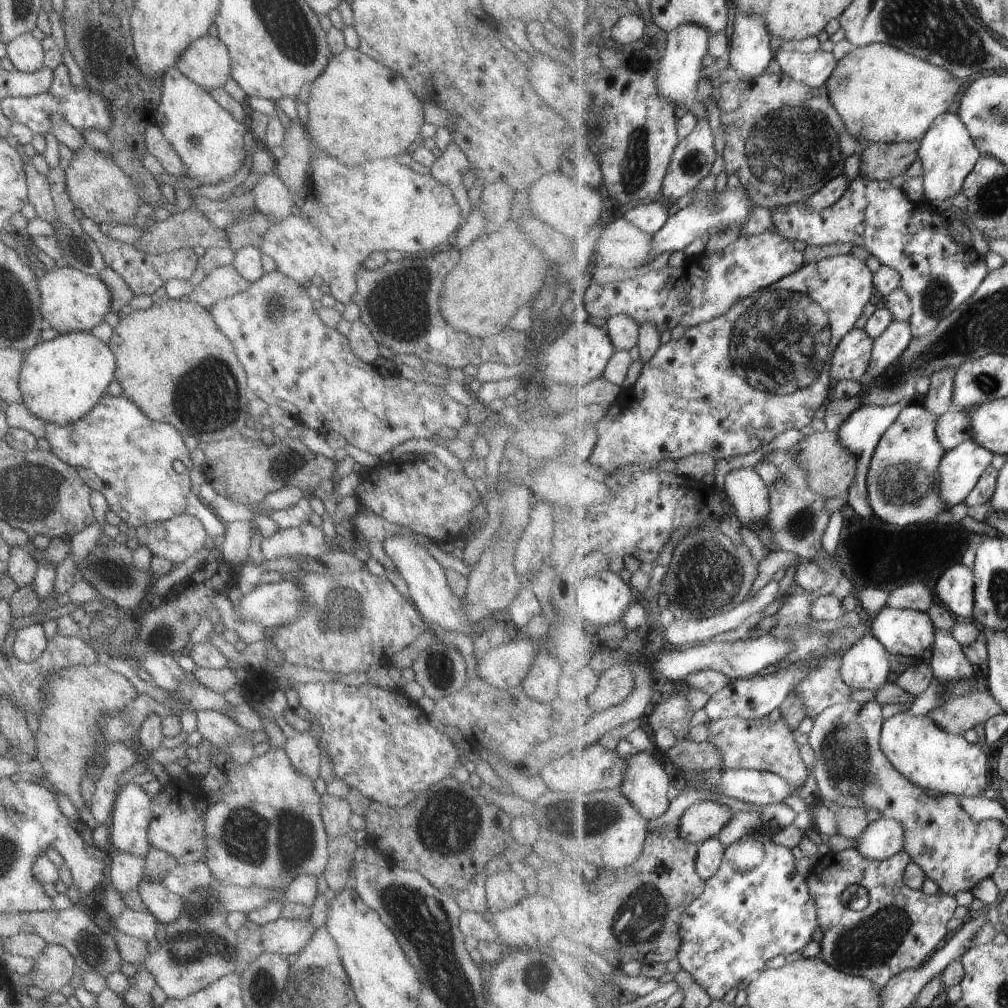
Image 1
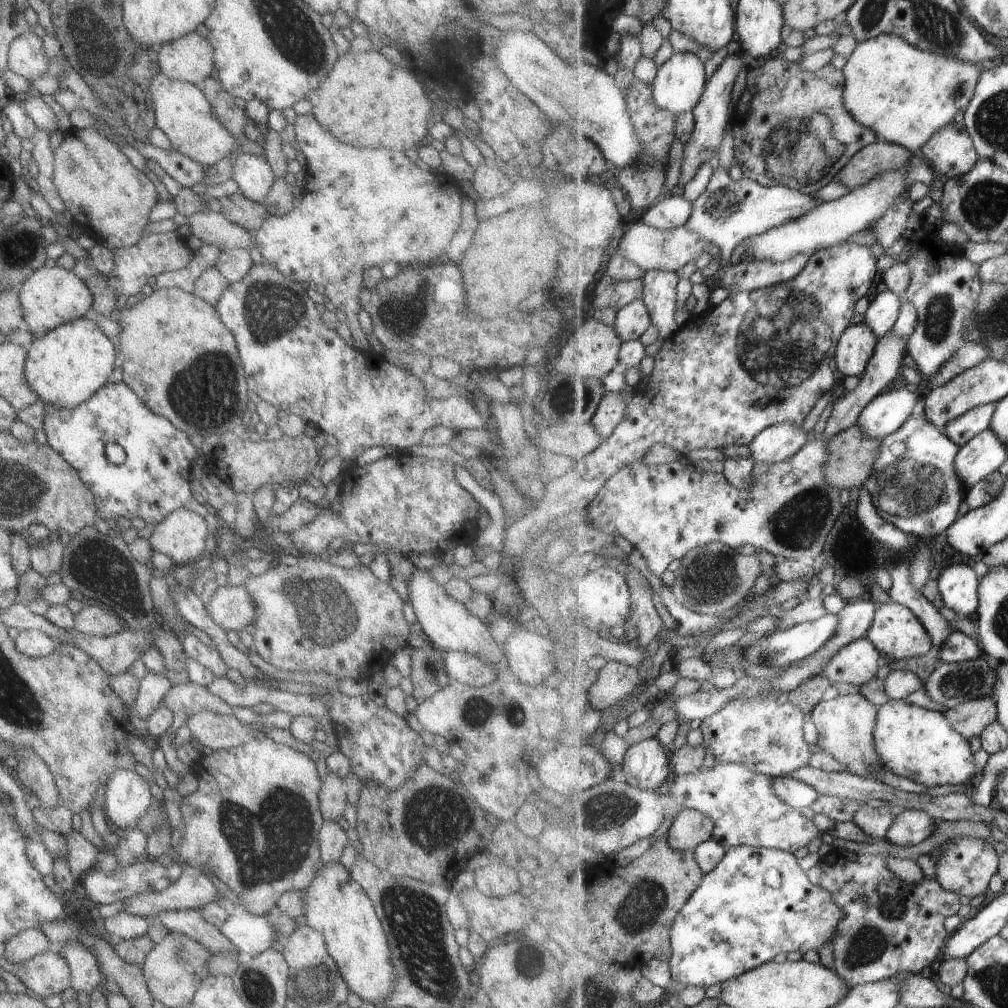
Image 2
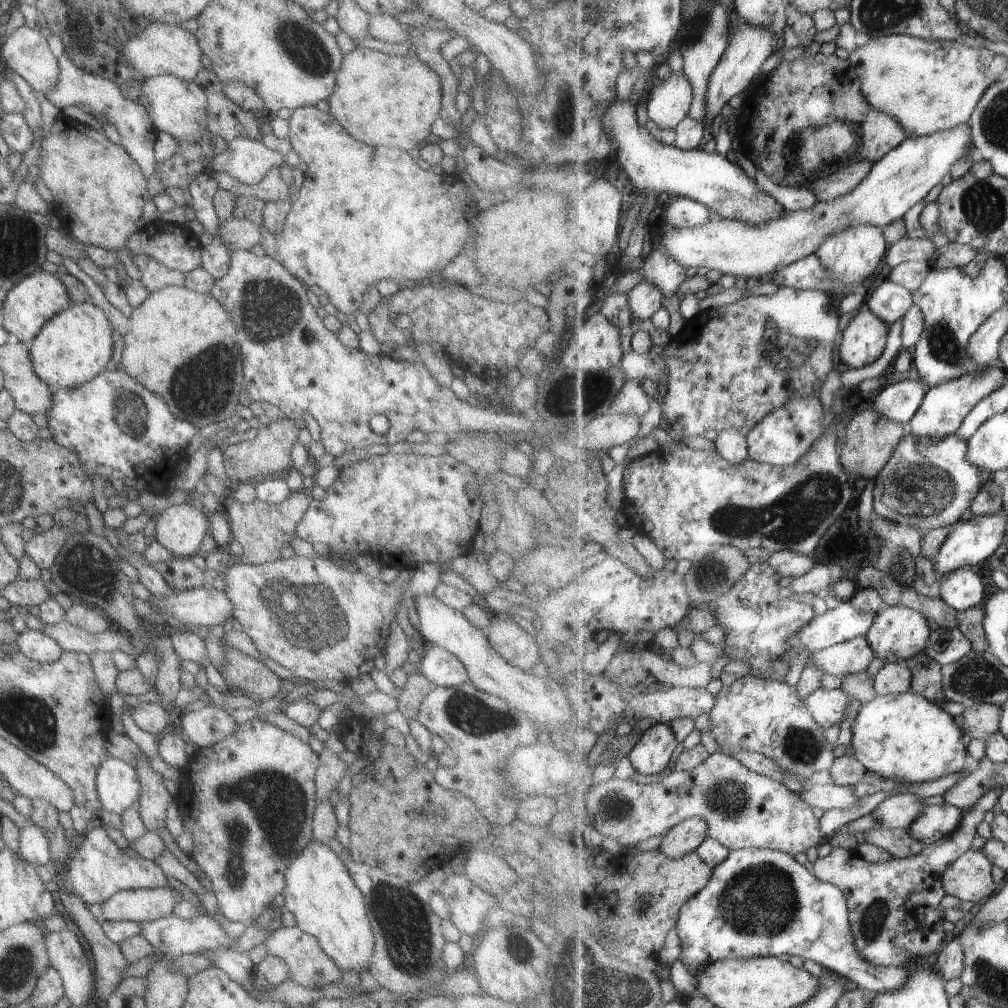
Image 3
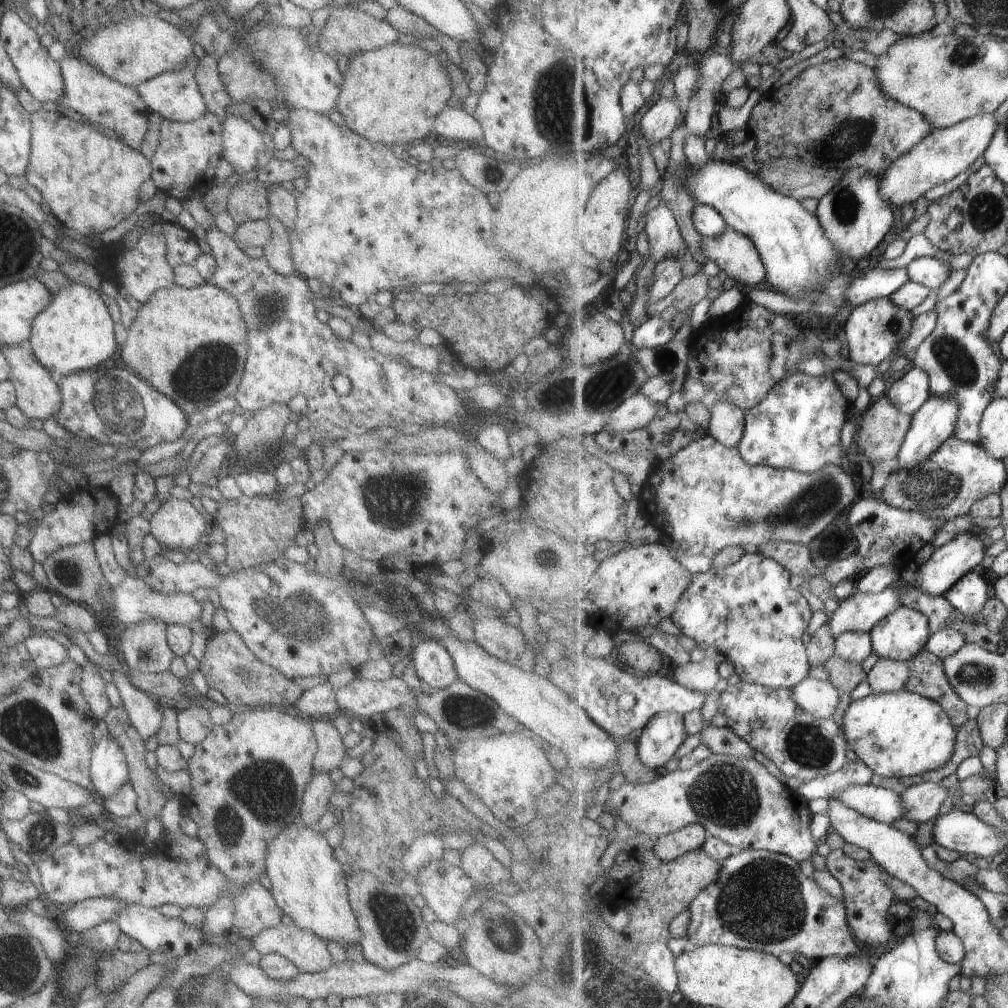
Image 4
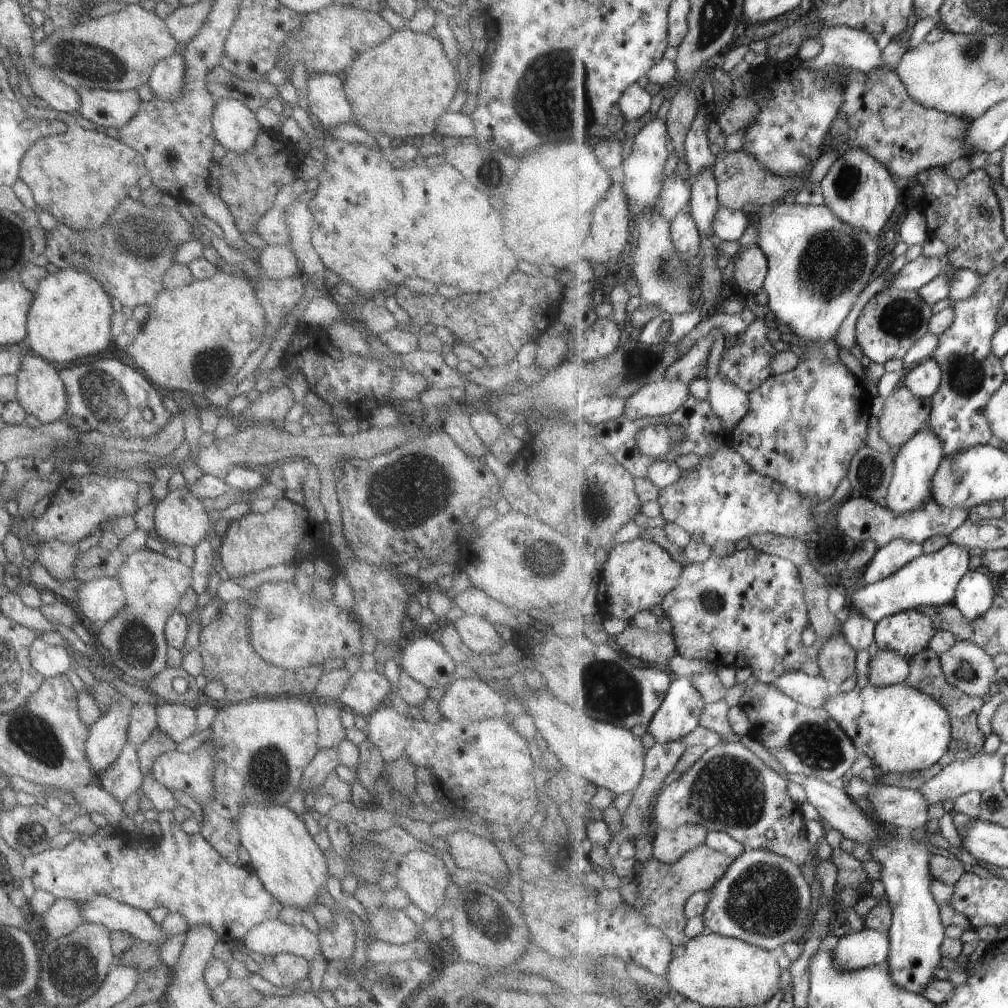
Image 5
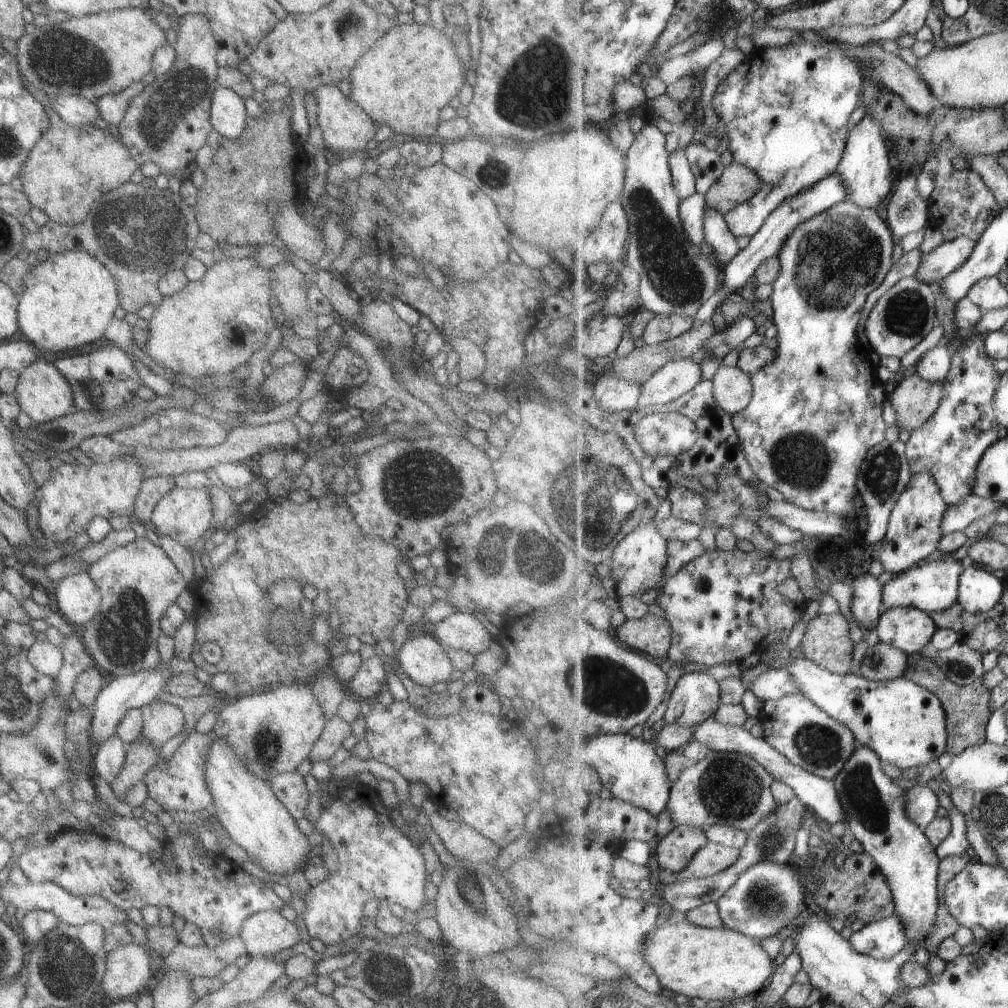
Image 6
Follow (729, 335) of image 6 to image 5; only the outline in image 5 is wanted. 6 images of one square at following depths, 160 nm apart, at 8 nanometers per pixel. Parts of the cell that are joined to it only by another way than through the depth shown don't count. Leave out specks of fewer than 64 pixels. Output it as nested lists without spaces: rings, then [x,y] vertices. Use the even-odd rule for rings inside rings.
[[[715,329],[705,338],[702,338],[694,347],[689,354],[679,358],[666,370],[664,378],[668,381],[680,380],[689,384],[697,378],[697,372],[703,368],[706,368],[709,357],[711,356],[715,346],[714,342],[716,339],[714,336],[719,333],[720,335],[726,335],[722,329]]]

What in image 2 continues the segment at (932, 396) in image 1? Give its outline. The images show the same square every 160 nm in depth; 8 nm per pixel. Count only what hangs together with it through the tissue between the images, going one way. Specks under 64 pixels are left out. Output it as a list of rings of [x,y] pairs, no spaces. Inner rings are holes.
[[[965,343],[953,356],[950,361],[947,361],[942,369],[930,379],[932,388],[942,387],[956,376],[959,376],[967,369],[979,364],[979,361],[988,359],[989,351],[981,343]]]

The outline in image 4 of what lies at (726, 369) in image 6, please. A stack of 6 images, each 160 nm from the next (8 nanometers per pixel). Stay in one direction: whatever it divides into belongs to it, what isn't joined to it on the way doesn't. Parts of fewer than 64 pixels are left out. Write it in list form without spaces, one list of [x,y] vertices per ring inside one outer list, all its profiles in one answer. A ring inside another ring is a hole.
[[[728,402],[715,403],[711,408],[707,434],[725,446],[735,448],[744,435],[746,413]]]

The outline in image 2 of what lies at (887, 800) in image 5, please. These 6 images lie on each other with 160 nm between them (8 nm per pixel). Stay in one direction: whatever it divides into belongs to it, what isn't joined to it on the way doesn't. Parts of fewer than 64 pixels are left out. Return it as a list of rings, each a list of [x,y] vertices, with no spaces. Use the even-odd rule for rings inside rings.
[[[774,777],[773,780],[778,796],[796,809],[807,808],[815,804],[822,795],[809,784],[793,777]]]

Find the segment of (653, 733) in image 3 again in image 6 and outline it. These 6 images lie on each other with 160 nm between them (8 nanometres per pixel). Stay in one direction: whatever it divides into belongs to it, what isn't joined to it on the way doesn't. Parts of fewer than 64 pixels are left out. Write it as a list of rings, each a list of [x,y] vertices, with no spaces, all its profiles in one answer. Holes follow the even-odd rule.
[[[707,672],[684,673],[677,681],[663,714],[664,724],[697,727],[721,706],[722,686]]]

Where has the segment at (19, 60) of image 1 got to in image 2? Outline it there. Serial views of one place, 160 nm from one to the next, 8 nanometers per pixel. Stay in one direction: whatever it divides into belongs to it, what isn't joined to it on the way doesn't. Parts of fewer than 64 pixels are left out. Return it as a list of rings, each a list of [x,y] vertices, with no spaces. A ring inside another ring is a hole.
[[[31,30],[22,32],[8,46],[6,68],[32,81],[41,76],[48,67],[48,58],[43,52],[42,39]]]

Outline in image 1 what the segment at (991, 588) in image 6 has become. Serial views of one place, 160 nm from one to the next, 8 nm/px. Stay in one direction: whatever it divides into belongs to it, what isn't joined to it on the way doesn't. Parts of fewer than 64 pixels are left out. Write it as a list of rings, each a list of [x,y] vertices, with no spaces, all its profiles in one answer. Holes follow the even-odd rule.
[[[951,562],[949,568],[938,579],[935,592],[954,617],[974,617],[976,597],[973,569],[960,562]]]

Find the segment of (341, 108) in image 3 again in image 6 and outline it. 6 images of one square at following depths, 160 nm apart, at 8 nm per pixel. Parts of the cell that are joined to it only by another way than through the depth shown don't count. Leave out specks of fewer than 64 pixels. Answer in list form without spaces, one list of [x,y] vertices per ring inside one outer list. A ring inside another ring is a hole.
[[[415,21],[411,24],[401,24],[393,25],[385,34],[382,34],[374,43],[367,52],[364,52],[356,61],[355,64],[351,67],[351,70],[348,74],[348,83],[349,83],[349,98],[357,105],[363,112],[374,122],[379,125],[383,124],[388,126],[393,130],[393,134],[405,134],[405,136],[411,136],[413,139],[436,139],[435,131],[438,123],[438,114],[439,111],[447,105],[447,102],[458,94],[459,88],[463,86],[465,80],[464,76],[461,73],[461,62],[460,59],[455,54],[455,49],[452,46],[453,41],[450,41],[451,37],[444,35],[441,31],[435,30],[430,23],[420,25]]]

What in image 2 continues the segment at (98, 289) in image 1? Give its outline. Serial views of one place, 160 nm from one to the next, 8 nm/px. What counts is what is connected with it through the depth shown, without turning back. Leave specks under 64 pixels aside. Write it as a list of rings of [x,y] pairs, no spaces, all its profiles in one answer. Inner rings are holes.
[[[39,267],[34,270],[18,288],[18,303],[22,314],[23,326],[34,336],[42,337],[48,330],[58,327],[67,321],[72,321],[86,315],[90,316],[93,297],[85,286],[84,280],[75,276],[69,269]]]

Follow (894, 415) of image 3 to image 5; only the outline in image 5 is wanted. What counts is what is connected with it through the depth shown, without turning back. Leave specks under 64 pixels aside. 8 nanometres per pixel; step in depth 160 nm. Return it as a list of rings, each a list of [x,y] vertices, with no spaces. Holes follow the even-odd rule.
[[[933,357],[925,362],[919,362],[910,369],[904,379],[904,386],[913,394],[930,399],[943,382],[943,369]]]

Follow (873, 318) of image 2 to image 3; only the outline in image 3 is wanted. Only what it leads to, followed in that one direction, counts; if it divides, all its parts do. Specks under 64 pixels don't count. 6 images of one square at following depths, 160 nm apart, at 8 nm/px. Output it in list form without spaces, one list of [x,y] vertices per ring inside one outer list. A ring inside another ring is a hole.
[[[887,280],[878,286],[866,302],[865,308],[882,318],[889,326],[902,320],[914,305],[913,293],[908,288]]]

